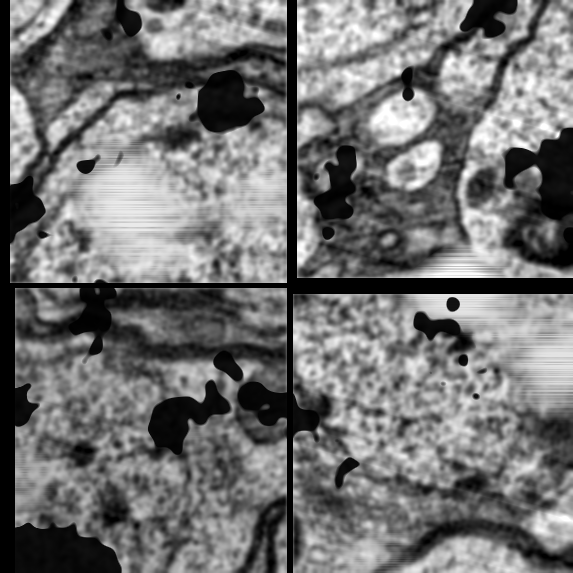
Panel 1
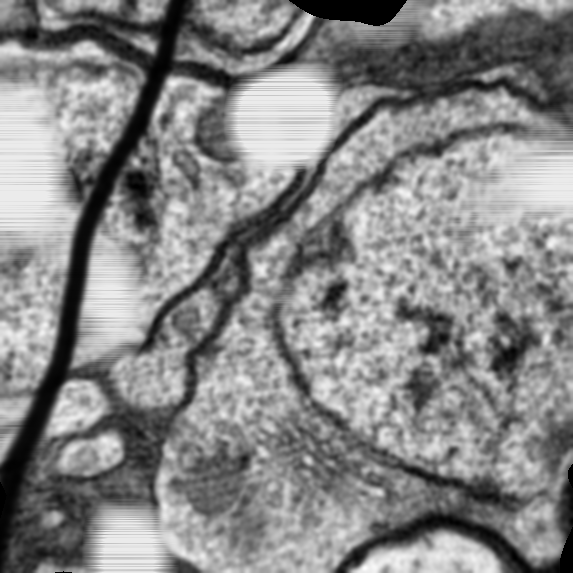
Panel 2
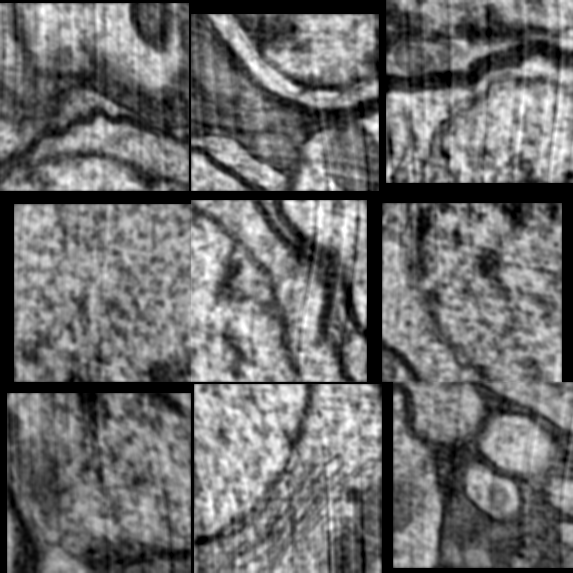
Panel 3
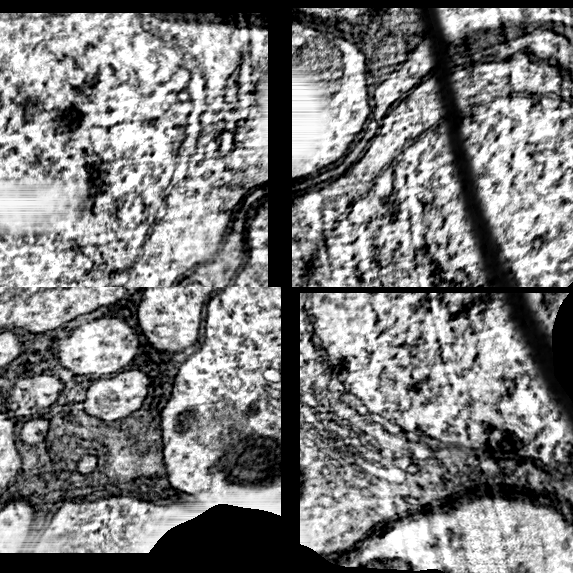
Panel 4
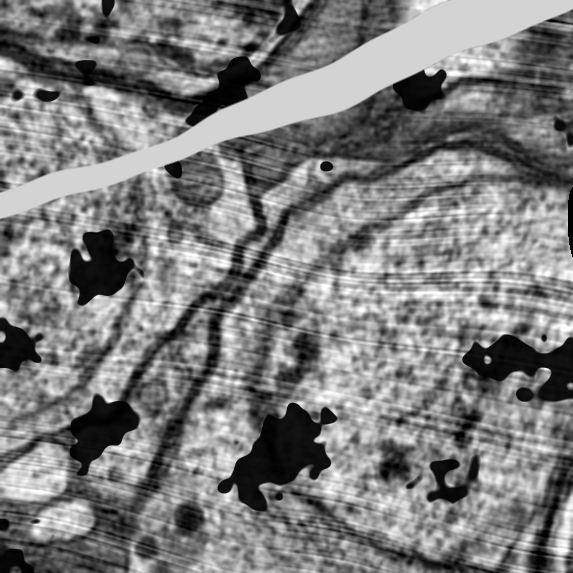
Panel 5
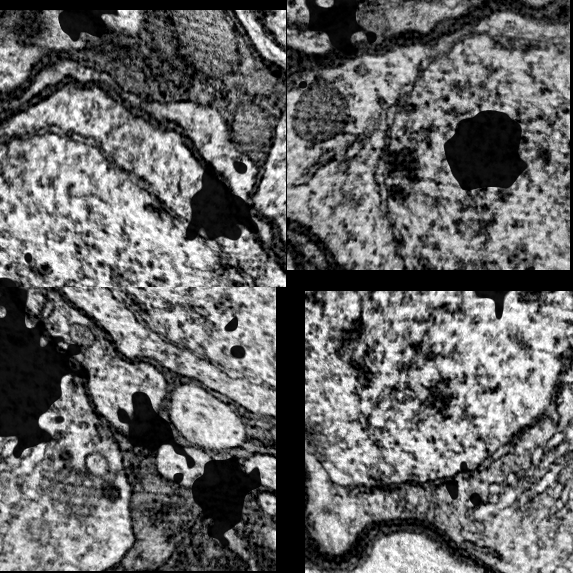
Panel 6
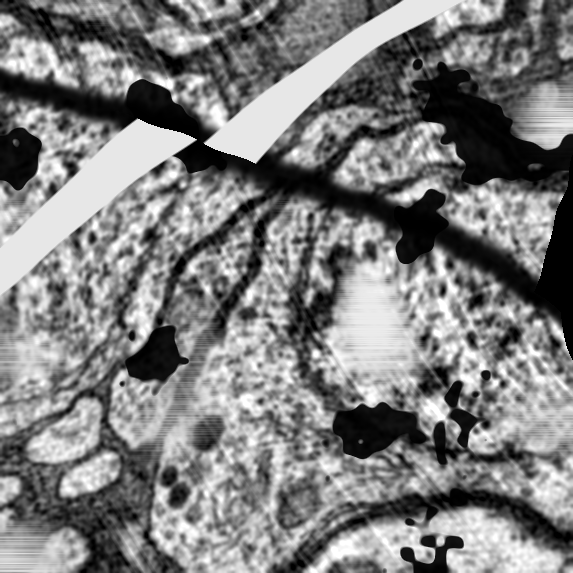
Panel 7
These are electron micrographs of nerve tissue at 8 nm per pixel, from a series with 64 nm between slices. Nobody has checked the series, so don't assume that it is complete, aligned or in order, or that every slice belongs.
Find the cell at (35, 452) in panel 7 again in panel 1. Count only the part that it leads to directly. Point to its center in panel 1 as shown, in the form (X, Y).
(408, 112)

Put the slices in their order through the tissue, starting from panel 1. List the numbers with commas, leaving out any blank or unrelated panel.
1, 4, 3, 2, 6, 5, 7

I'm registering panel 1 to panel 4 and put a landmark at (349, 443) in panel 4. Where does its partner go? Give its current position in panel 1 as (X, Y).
(337, 494)

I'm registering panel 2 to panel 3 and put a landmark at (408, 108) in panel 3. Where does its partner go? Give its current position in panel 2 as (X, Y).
(173, 91)

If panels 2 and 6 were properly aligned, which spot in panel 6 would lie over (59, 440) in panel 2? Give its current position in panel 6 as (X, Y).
(208, 448)

